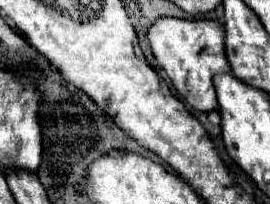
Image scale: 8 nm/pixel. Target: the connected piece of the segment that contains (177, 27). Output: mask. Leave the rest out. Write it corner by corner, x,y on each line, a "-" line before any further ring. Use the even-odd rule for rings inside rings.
158,18
148,26
148,40
156,62
164,68
178,94
196,110
210,112
218,108
212,78
218,72
228,72
224,54
224,26
216,20
182,20

